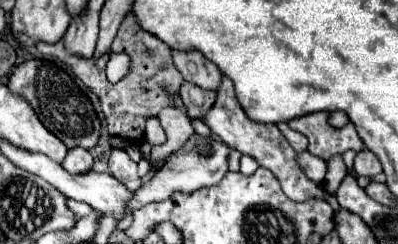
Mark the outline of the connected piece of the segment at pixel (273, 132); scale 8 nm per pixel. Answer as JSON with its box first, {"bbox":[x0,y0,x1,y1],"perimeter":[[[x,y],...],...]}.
{"bbox":[205,76,327,202],"perimeter":[[[223,76],[223,86],[219,88],[219,94],[217,94],[217,102],[215,102],[215,108],[211,108],[207,112],[207,118],[205,118],[205,124],[211,128],[211,132],[219,134],[219,138],[235,148],[239,154],[245,154],[245,156],[251,156],[259,162],[259,166],[267,168],[273,172],[273,176],[281,182],[281,188],[283,192],[295,200],[295,202],[305,202],[305,200],[311,200],[311,198],[317,198],[317,200],[325,200],[327,194],[325,194],[325,188],[319,188],[319,184],[311,182],[303,170],[299,168],[297,164],[297,154],[295,150],[289,146],[289,142],[283,138],[283,134],[279,132],[279,128],[275,124],[257,124],[253,120],[247,118],[247,114],[243,112],[241,104],[237,102],[237,96],[235,96],[235,88],[233,88],[233,82],[227,80],[227,76]]]}

